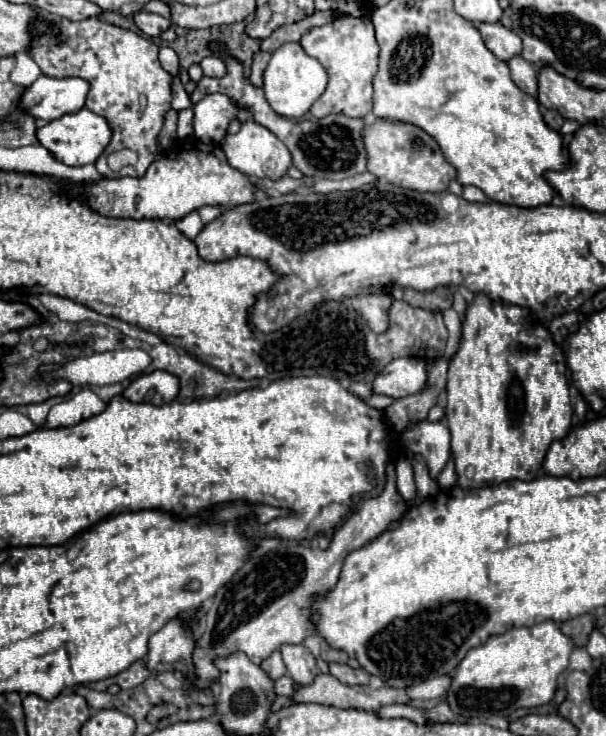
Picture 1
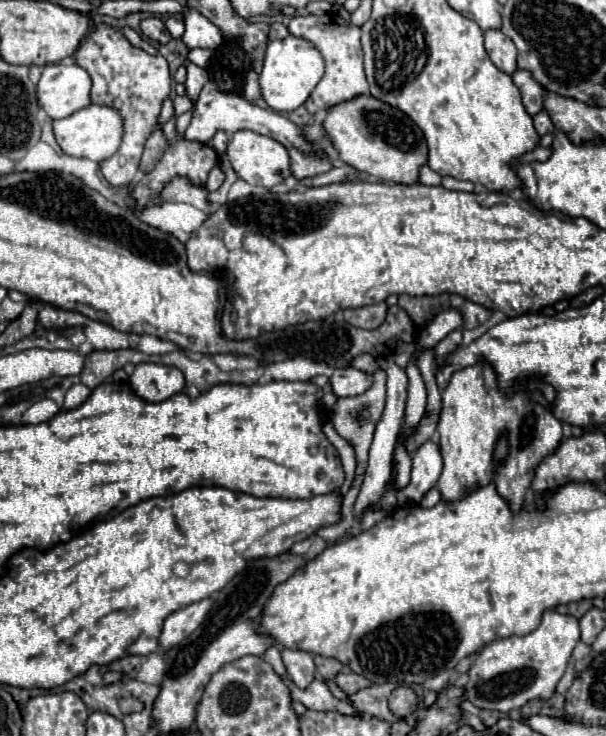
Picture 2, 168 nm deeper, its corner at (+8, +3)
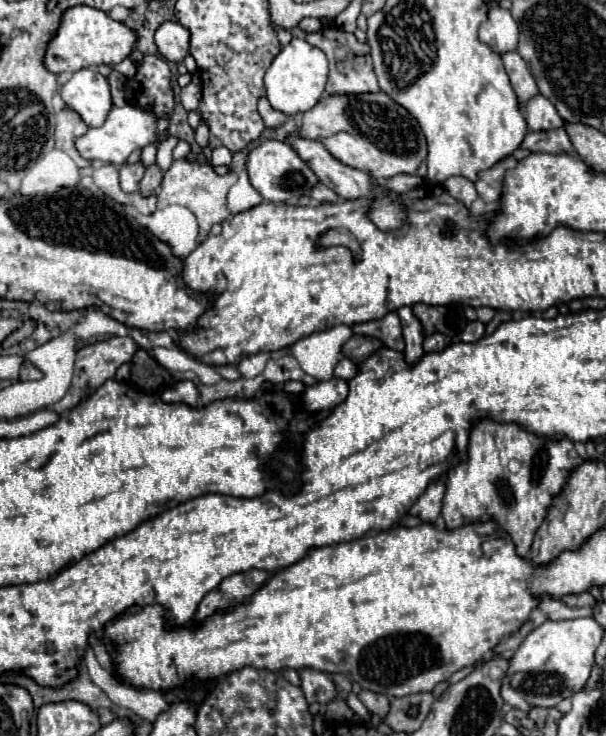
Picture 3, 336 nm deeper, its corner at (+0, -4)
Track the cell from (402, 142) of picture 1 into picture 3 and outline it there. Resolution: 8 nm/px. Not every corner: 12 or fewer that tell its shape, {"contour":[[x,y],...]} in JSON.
{"contour":[[326,95],[298,135],[376,179],[416,173],[418,121],[390,95]]}

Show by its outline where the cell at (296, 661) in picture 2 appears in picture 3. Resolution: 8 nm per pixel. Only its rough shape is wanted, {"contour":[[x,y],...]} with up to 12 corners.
{"contour":[[316,669],[298,671],[306,701],[336,697],[332,679]]}

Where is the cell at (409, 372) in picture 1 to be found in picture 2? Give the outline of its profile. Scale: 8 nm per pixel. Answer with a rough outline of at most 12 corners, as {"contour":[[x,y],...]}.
{"contour":[[334,370],[330,384],[340,398],[364,394],[372,374]]}

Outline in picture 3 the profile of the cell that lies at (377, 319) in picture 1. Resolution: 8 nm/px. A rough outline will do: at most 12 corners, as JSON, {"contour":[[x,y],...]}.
{"contour":[[396,311],[352,325],[356,335],[374,337],[390,349],[404,349]]}

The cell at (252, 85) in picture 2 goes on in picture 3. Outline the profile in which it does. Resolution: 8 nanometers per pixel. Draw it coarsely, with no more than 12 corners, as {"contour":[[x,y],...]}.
{"contour":[[266,97],[258,101],[258,113],[266,127],[280,127],[288,115],[268,103]]}

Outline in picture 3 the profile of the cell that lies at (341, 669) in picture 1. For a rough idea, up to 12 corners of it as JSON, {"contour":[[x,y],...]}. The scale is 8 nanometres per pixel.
{"contour":[[362,691],[358,697],[370,713],[382,719],[388,715],[386,695]]}

